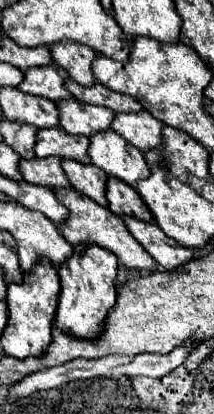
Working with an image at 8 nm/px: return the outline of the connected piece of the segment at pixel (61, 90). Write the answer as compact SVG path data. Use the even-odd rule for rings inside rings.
M51 64L47 68L29 68L25 72L23 82L17 88L33 96L47 98L51 102L59 102L59 100L73 98L71 92L67 92L65 88L65 80L69 80L65 68Z

